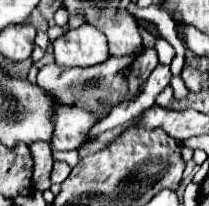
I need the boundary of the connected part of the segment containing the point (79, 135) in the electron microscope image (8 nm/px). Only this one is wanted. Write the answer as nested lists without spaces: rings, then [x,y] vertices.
[[[55,104],[51,110],[51,124],[55,128],[51,138],[53,152],[79,148],[81,142],[87,138],[89,128],[97,122],[91,112],[83,112],[75,106]]]

